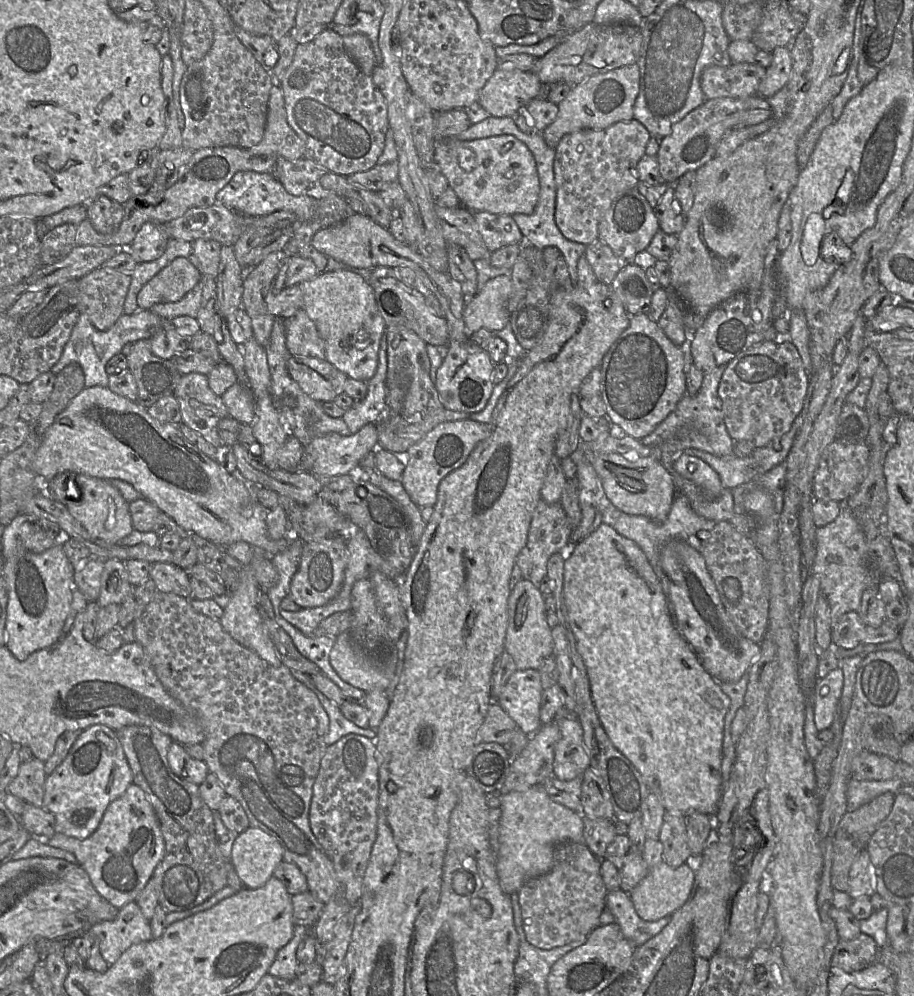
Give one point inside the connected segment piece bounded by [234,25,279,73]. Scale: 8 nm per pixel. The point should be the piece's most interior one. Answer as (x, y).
(264, 49)

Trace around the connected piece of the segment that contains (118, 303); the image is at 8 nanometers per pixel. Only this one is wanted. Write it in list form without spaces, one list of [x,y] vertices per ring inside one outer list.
[[[102,266],[79,278],[77,307],[80,314],[87,315],[96,329],[108,330],[123,313],[130,282],[130,273]]]

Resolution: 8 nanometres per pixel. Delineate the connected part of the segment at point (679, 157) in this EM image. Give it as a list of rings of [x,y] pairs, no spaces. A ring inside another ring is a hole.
[[[759,95],[745,98],[717,98],[706,100],[677,122],[669,135],[659,141],[656,158],[659,171],[668,185],[674,185],[688,171],[697,171],[715,157],[721,139],[730,131],[760,124],[772,117],[767,100]]]

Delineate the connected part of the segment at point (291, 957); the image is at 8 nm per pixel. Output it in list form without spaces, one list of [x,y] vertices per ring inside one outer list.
[[[295,924],[291,940],[278,951],[268,973],[286,980],[296,978],[296,970],[299,965],[297,949],[309,931],[308,927]]]

